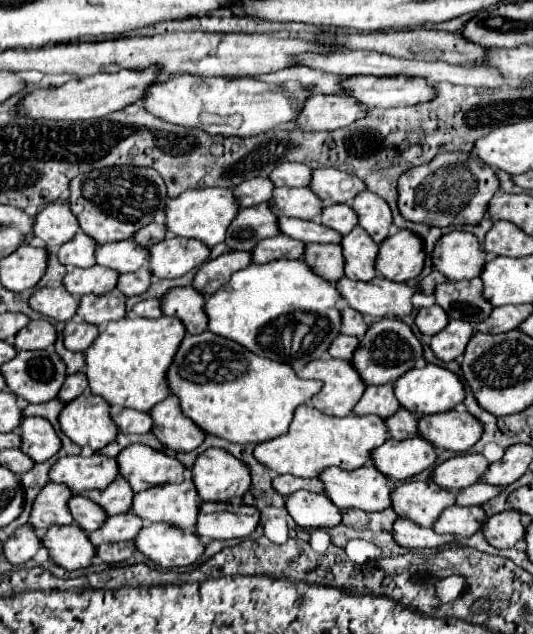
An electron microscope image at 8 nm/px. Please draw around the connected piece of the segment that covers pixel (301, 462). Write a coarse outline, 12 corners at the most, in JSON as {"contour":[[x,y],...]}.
{"contour":[[304,403],[256,445],[280,475],[366,465],[388,439],[376,415],[332,417]]}

